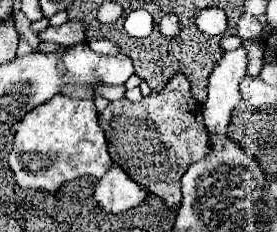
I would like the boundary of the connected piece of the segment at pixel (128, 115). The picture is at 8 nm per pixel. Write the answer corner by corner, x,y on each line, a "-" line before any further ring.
173,76
161,92
141,98
139,102
129,102
127,98
109,102
109,106
99,112
99,126
107,136
113,164
123,168
127,176
145,186
145,190
161,196
167,208
173,208
181,202
181,174
191,162
201,160
201,156
211,150
201,115
187,78

